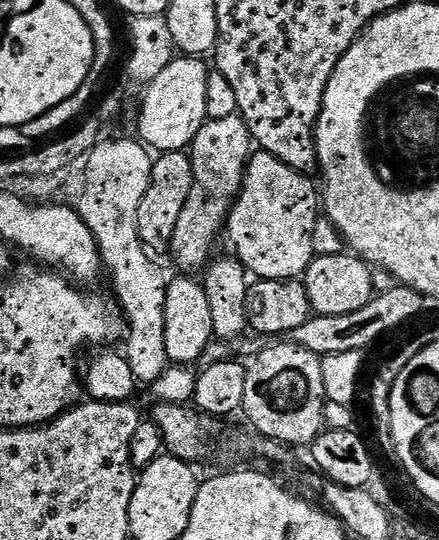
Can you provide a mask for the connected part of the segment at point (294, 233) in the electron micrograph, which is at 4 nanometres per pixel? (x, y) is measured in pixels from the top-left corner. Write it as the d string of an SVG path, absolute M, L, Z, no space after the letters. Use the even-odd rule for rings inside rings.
M252 151L243 173L243 186L225 225L225 236L235 247L234 255L252 277L299 280L315 259L313 226L321 219L321 192L311 179L273 154Z

